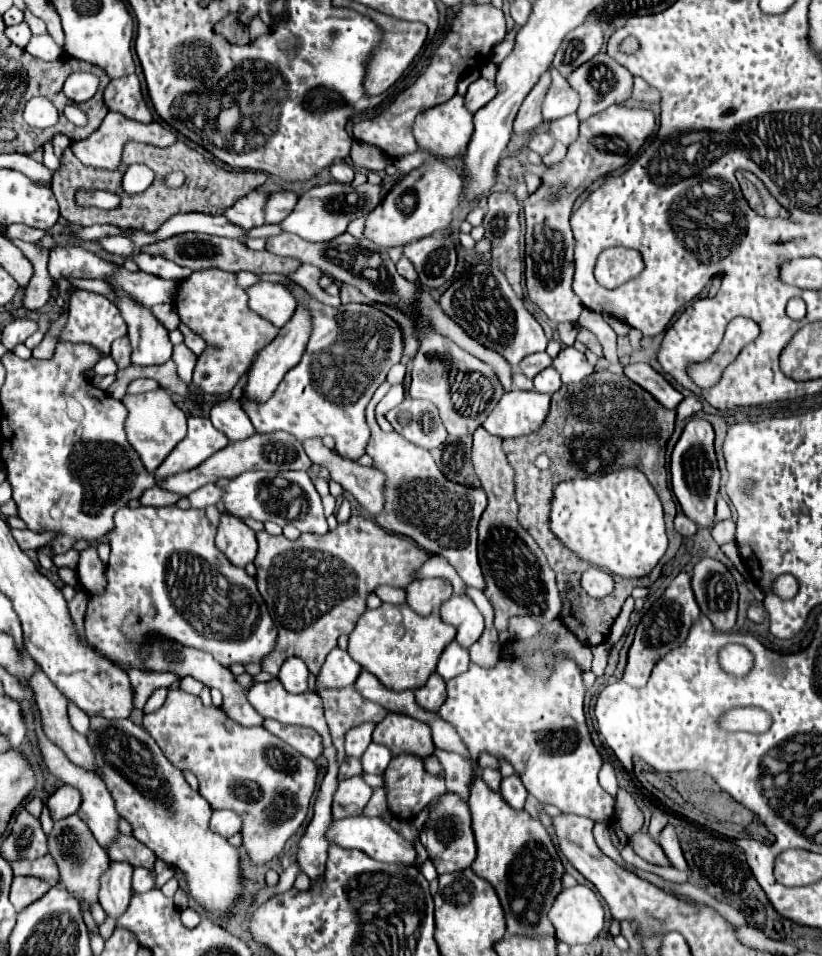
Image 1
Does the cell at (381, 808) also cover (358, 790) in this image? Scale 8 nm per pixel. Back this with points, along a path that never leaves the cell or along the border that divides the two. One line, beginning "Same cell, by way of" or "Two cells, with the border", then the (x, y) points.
Two cells, with the border (362, 815), (365, 805), (367, 805), (369, 799), (371, 798), (372, 786)

